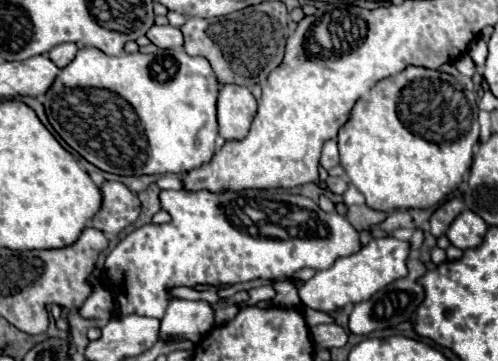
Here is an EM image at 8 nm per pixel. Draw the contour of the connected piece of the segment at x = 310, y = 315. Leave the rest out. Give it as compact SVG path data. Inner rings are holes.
M312 308L304 310L304 320L306 320L308 326L316 326L316 324L324 324L324 322L332 322L332 318L330 318L328 314L318 312L318 310L312 310Z

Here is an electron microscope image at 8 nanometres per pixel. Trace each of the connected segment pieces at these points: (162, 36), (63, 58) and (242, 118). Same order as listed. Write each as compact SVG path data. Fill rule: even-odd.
M170 24L166 26L152 26L146 34L150 38L152 44L156 44L158 48L176 48L176 46L182 46L184 44L184 36L180 32L180 28L174 28Z
M60 44L60 46L56 46L56 48L52 48L52 50L48 52L48 58L50 58L58 68L64 68L64 66L68 66L68 64L74 60L76 52L78 52L78 46L76 46L76 44Z
M224 84L218 96L218 126L224 140L246 138L256 114L256 98L246 86Z

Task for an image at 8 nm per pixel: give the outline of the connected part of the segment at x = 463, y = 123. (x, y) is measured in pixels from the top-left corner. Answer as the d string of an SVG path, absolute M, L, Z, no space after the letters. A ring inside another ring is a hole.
M408 66L406 70L380 80L356 102L350 120L338 132L340 164L350 182L364 194L370 208L382 212L398 208L426 210L444 200L462 182L472 164L478 136L480 126L474 92L466 90L458 78L440 70Z

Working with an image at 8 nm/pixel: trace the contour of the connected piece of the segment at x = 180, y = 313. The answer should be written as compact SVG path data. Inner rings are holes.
M172 298L160 320L160 340L190 340L198 344L214 328L214 312L208 302Z

